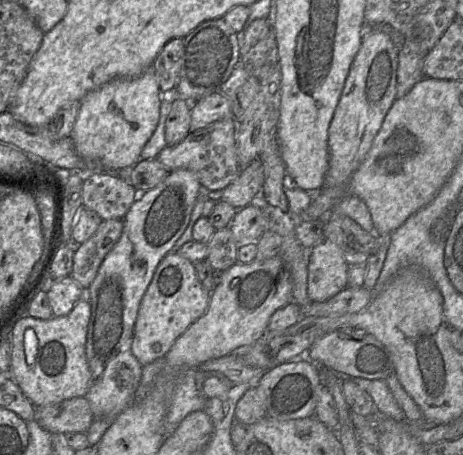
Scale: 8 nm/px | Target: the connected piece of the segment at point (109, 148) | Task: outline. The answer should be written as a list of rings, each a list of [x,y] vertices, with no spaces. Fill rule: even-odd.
[[[151,69],[134,78],[113,79],[84,96],[69,137],[77,153],[85,160],[98,163],[106,171],[127,171],[138,162],[143,147],[155,131],[161,103],[162,92]]]

